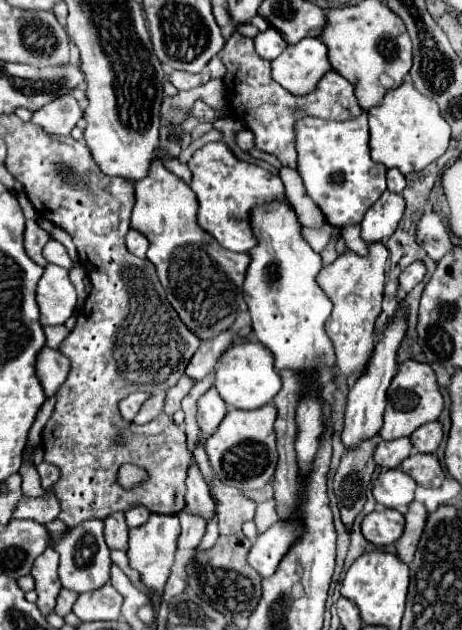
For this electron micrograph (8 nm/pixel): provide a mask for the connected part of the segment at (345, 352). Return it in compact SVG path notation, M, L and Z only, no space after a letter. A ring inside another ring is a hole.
M373 242L367 246L367 254L359 256L353 250L345 250L337 260L329 266L325 266L317 282L323 288L323 292L333 302L333 312L325 324L327 336L331 338L335 352L337 352L337 368L339 374L349 378L355 370L363 370L369 354L373 350L373 326L375 318L381 312L381 300L383 300L383 284L385 284L385 264L389 258L387 248L383 242Z

